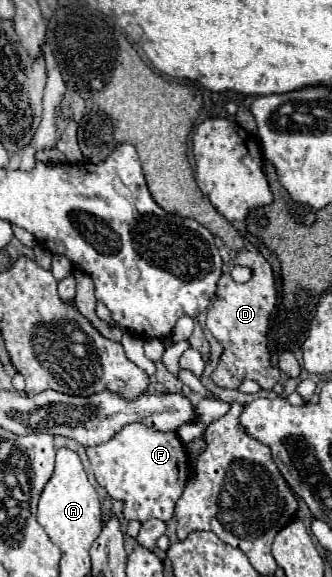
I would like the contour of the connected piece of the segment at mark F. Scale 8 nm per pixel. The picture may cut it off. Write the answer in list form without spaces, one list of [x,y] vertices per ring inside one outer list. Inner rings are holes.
[[[142,423],[126,425],[114,439],[98,447],[86,449],[96,481],[114,499],[124,501],[124,517],[128,521],[138,519],[140,523],[156,517],[170,521],[174,505],[182,495],[182,487],[188,479],[188,463],[182,441],[176,433],[160,433],[148,429]]]

